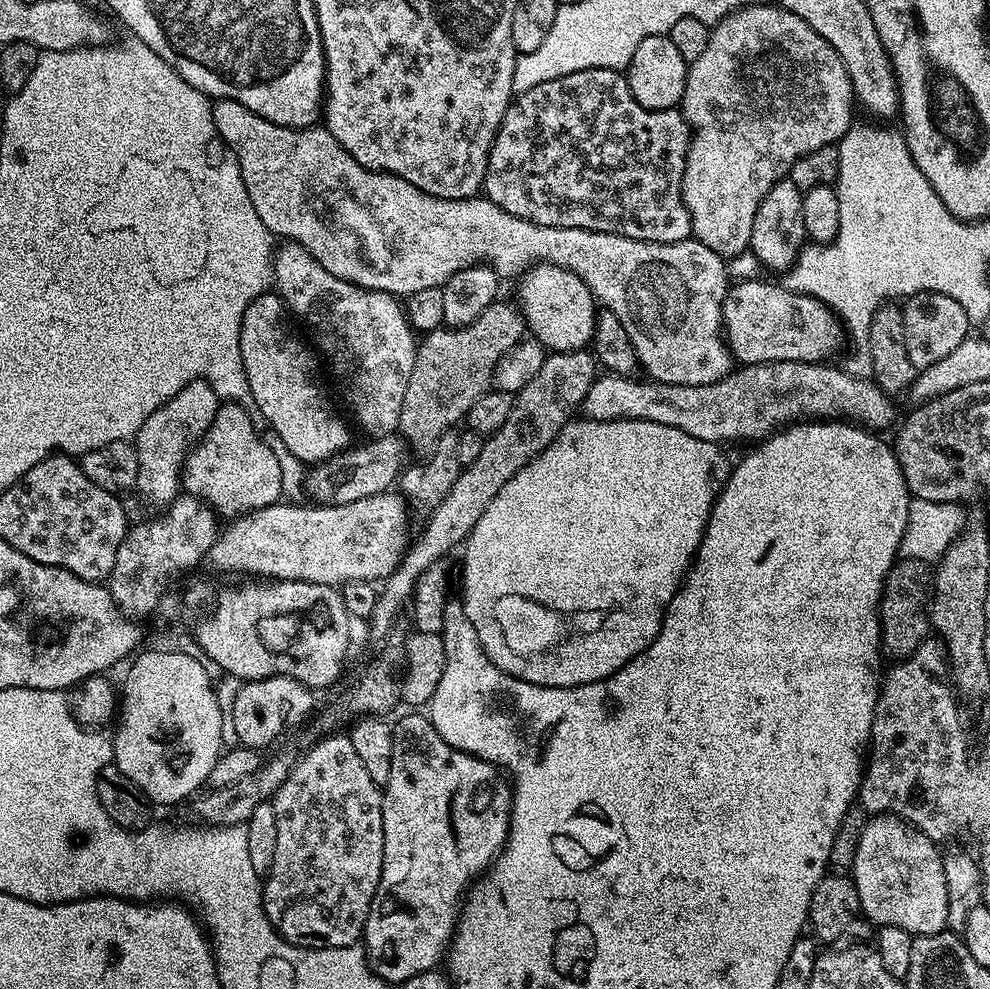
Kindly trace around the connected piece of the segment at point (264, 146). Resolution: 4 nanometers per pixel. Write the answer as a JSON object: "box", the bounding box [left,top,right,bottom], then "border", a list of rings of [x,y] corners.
{"box":[212,100,734,386],"border":[[[216,100],[212,105],[214,114],[214,126],[216,133],[224,140],[224,144],[238,158],[240,163],[240,173],[242,182],[246,186],[246,194],[250,194],[250,202],[254,202],[254,210],[258,210],[258,218],[262,218],[262,226],[266,226],[273,237],[279,238],[284,242],[291,242],[302,246],[311,256],[317,260],[329,272],[338,278],[342,278],[351,284],[357,284],[360,288],[369,288],[371,292],[388,292],[391,296],[397,298],[407,298],[412,296],[420,288],[436,287],[443,289],[444,283],[447,282],[454,274],[458,274],[464,268],[471,268],[476,265],[484,265],[492,268],[501,281],[513,278],[519,278],[533,267],[537,262],[541,264],[556,264],[559,268],[570,270],[586,282],[586,286],[593,290],[599,288],[608,288],[607,303],[618,307],[618,315],[622,326],[626,326],[626,334],[630,334],[630,342],[636,351],[636,358],[639,367],[644,368],[643,375],[649,380],[666,382],[667,384],[677,384],[678,386],[702,386],[710,382],[718,382],[723,376],[733,371],[734,361],[731,352],[728,351],[727,343],[722,335],[722,305],[730,287],[730,276],[726,271],[725,257],[719,256],[710,246],[702,246],[694,238],[683,240],[682,242],[650,242],[649,240],[635,240],[631,236],[619,236],[609,232],[595,232],[594,230],[582,230],[581,228],[559,228],[558,226],[538,226],[534,222],[526,222],[514,214],[498,207],[493,200],[477,194],[471,196],[468,200],[439,200],[437,196],[430,196],[425,192],[418,190],[413,184],[410,184],[398,178],[391,176],[388,172],[371,172],[366,166],[354,162],[342,146],[338,146],[336,139],[328,133],[327,128],[323,126],[313,126],[311,128],[287,128],[278,126],[233,100]]]}

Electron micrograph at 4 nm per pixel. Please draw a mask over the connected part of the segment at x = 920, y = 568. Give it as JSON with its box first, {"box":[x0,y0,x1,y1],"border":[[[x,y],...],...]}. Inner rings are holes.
{"box":[880,559,934,661],"border":[[[897,559],[891,570],[888,572],[888,578],[884,582],[884,596],[880,600],[880,642],[885,653],[888,652],[897,661],[902,661],[907,656],[912,656],[914,650],[923,640],[930,636],[930,597],[932,595],[932,582],[934,572],[929,565],[923,564],[921,560]]]}

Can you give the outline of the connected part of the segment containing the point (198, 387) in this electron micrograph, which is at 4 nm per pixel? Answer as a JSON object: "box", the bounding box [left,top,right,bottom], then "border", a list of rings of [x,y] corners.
{"box":[134,380,221,506],"border":[[[195,380],[182,386],[182,390],[178,390],[170,402],[154,410],[154,414],[142,422],[134,437],[134,447],[138,454],[137,493],[141,492],[150,503],[159,506],[167,506],[181,495],[184,459],[206,434],[206,430],[210,430],[221,403],[220,397],[214,394],[206,381]]]}

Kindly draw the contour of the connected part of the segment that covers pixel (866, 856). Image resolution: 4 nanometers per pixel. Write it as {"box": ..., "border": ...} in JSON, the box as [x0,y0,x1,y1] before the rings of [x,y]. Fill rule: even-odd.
{"box":[850,814,948,936],"border":[[[876,814],[860,830],[857,852],[854,854],[850,875],[860,899],[860,911],[873,925],[901,928],[913,936],[938,934],[948,928],[946,918],[946,874],[944,857],[937,841],[926,838],[907,820],[891,814]]]}

